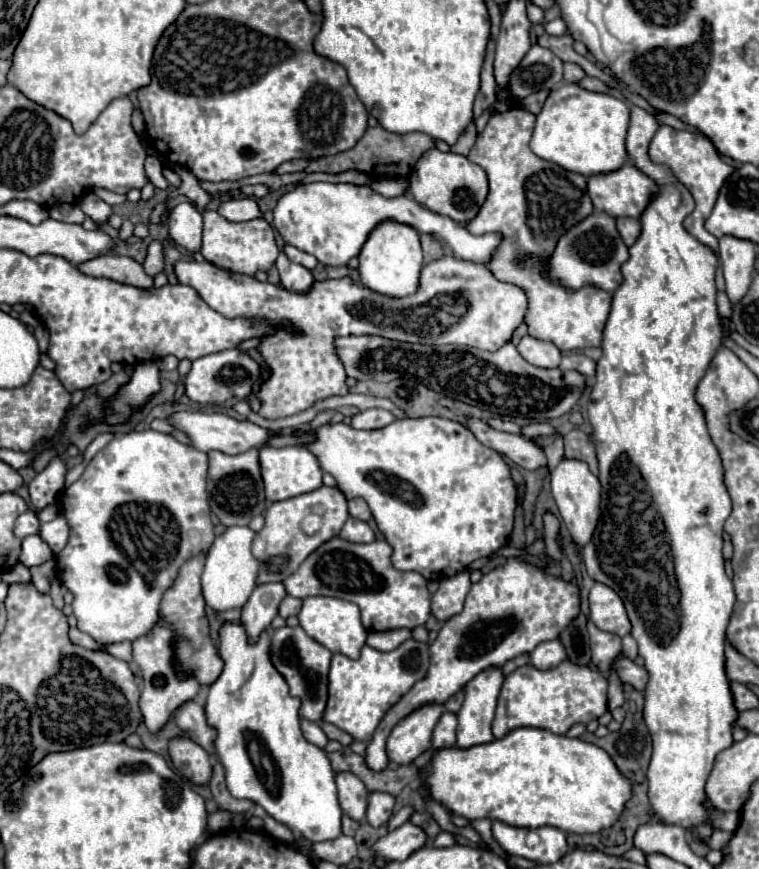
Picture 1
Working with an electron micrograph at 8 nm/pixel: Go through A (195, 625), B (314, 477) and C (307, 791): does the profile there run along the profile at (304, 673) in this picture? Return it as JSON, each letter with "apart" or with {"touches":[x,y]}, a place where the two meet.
{"A":"apart","B":"apart","C":{"touches":[282,676]}}

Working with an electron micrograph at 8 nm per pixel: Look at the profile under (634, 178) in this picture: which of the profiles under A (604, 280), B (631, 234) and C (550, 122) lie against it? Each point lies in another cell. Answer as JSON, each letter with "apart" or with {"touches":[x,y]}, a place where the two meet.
{"A":{"touches":[605,213]},"B":{"touches":[627,216]},"C":{"touches":[608,171]}}

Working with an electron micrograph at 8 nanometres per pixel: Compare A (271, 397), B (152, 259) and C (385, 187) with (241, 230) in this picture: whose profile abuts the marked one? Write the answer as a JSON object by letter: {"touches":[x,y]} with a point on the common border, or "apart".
{"A":{"touches":[228,269]},"B":"apart","C":"apart"}

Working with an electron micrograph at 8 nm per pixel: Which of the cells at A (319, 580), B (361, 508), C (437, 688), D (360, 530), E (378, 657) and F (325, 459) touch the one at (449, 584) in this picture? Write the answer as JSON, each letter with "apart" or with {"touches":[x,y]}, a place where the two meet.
{"A":{"touches":[430,604]},"B":"apart","C":{"touches":[463,604]},"D":"apart","E":"apart","F":{"touches":[452,575]}}

